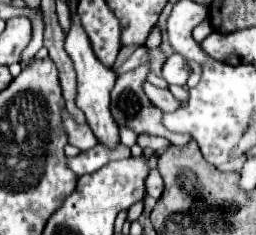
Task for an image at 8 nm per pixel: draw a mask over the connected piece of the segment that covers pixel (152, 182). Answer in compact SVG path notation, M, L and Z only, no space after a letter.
M156 169L150 171L150 175L146 177L146 195L158 199L162 195L162 189L164 189L164 183L162 183L160 173Z

